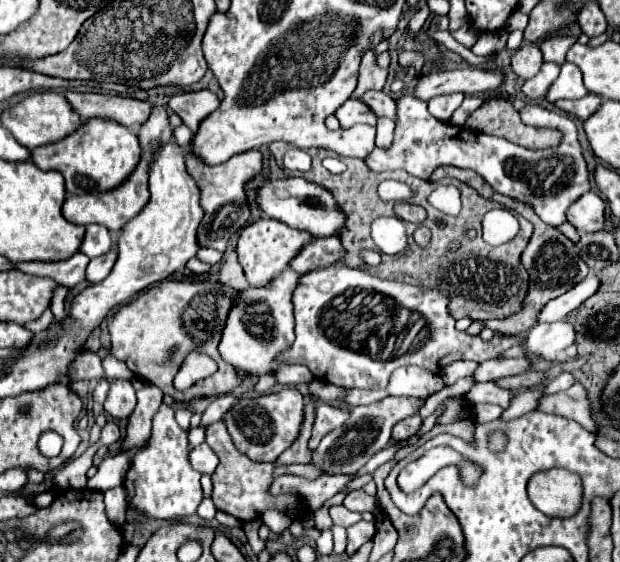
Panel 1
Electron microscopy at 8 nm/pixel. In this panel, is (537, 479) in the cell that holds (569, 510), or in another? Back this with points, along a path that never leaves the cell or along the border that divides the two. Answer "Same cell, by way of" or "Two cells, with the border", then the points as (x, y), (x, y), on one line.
Same cell, by way of (570, 498)

